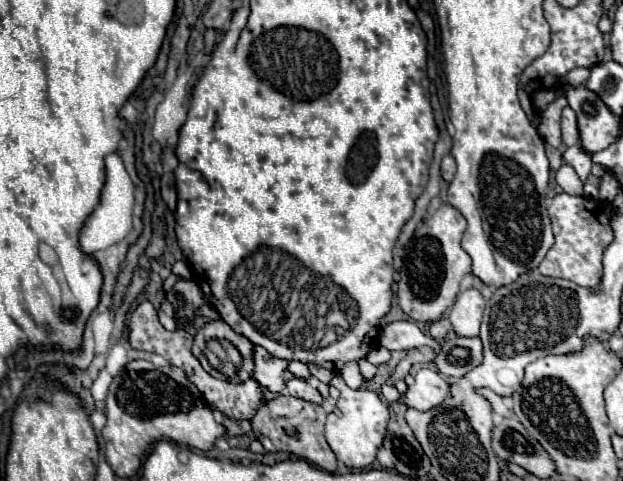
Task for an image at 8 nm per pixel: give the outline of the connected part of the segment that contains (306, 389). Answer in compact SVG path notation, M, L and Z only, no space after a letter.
M291 379L287 383L287 393L293 395L293 397L297 397L297 399L311 401L315 405L321 405L323 403L323 397L319 395L319 391L313 385L309 385L305 379Z

